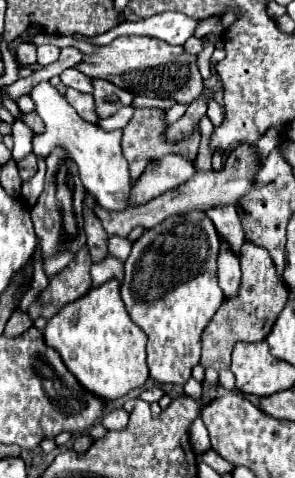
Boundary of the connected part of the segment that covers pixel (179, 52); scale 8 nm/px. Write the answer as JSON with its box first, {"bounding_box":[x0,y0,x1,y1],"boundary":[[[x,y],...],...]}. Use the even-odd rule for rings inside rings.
{"bounding_box":[29,33,202,103],"boundary":[[[39,33],[30,39],[29,43],[36,46],[45,44],[56,47],[78,47],[82,51],[82,61],[76,67],[80,73],[88,75],[90,79],[108,79],[118,87],[124,87],[126,91],[132,91],[134,95],[146,95],[146,97],[174,97],[178,103],[190,103],[198,95],[202,95],[202,75],[196,65],[196,55],[188,55],[184,47],[172,47],[160,39],[152,37],[138,37],[138,35],[122,35],[116,37],[110,45],[94,45],[88,41],[80,41],[74,37],[58,37],[58,35],[46,35]]]}

